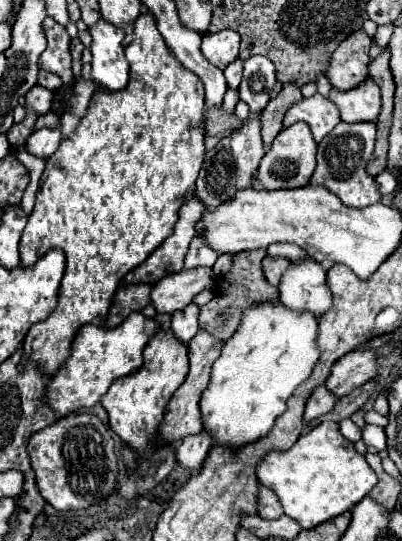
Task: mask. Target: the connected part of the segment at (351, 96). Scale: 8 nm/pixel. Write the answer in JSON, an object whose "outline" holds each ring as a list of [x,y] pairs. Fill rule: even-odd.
{"outline":[[[367,80],[365,84],[353,88],[349,92],[331,90],[329,98],[339,108],[341,120],[345,120],[349,124],[377,122],[377,116],[381,112],[381,92],[373,80]]]}

